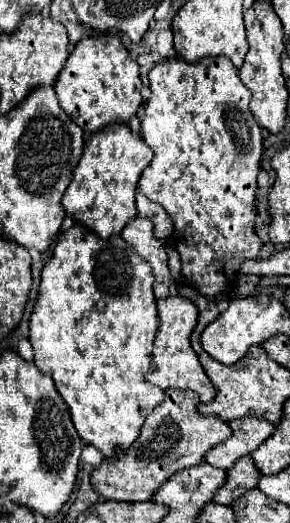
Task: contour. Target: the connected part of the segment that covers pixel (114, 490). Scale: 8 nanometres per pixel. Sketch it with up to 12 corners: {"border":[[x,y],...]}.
{"border":[[166,390],[136,442],[90,476],[104,500],[144,502],[232,432]]}

